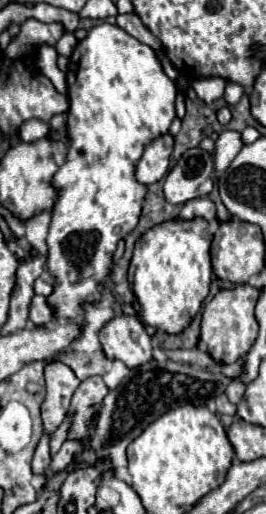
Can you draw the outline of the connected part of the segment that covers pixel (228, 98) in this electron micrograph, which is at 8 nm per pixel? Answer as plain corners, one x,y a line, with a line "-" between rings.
228,83
223,98
228,105
235,105
240,101
244,93
245,87
236,83

